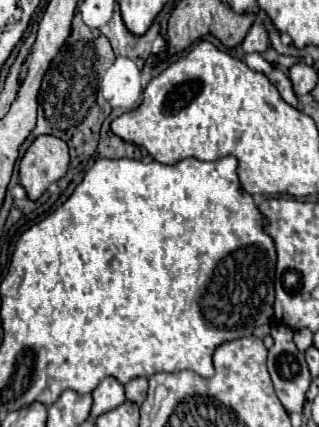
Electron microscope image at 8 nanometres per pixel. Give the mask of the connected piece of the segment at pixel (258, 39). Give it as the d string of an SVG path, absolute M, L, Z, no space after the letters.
M255 22L241 46L247 54L249 52L265 52L269 48L269 34L267 34L265 26L261 22Z

